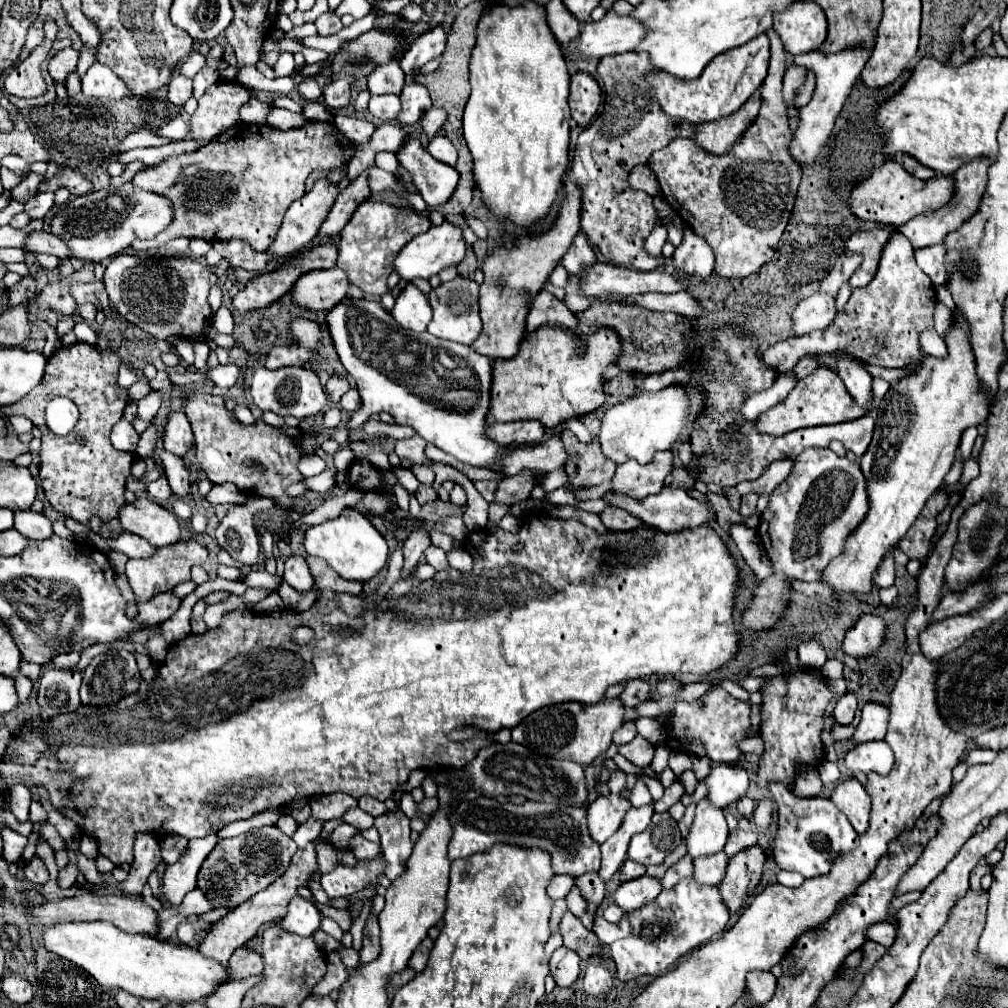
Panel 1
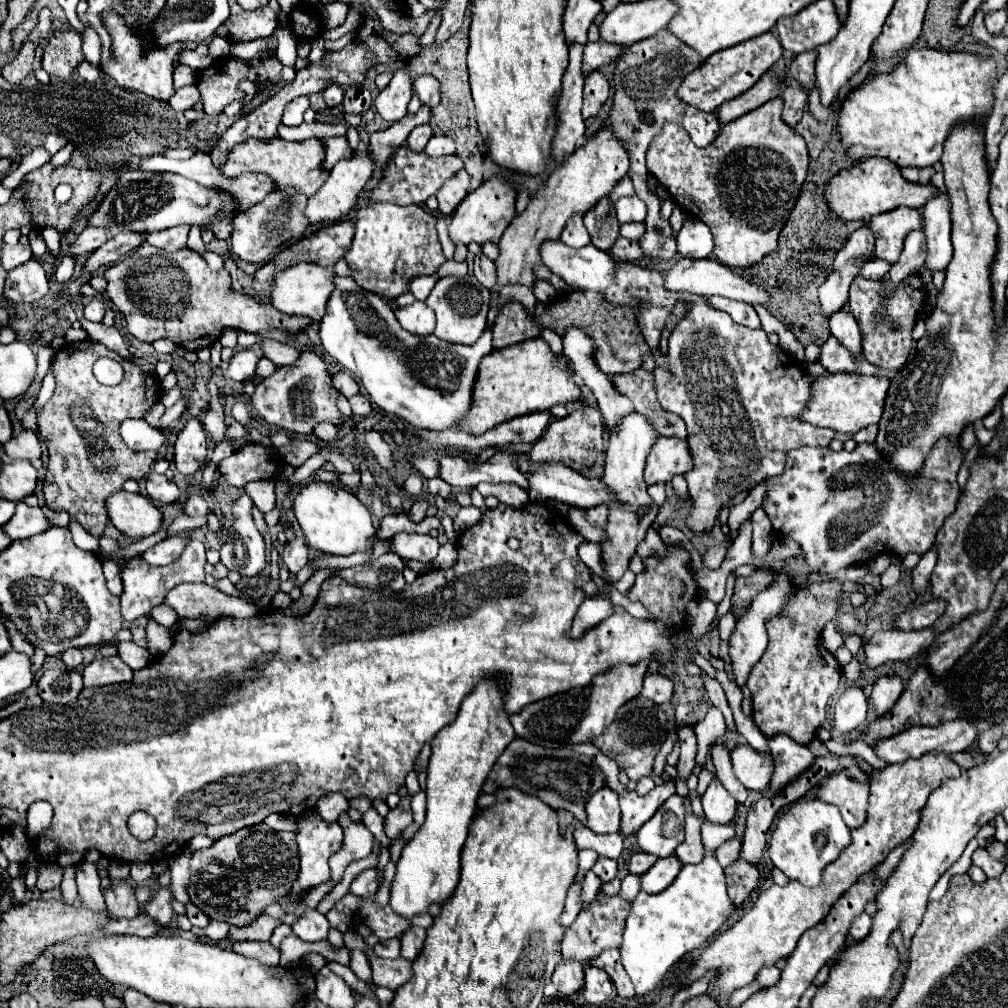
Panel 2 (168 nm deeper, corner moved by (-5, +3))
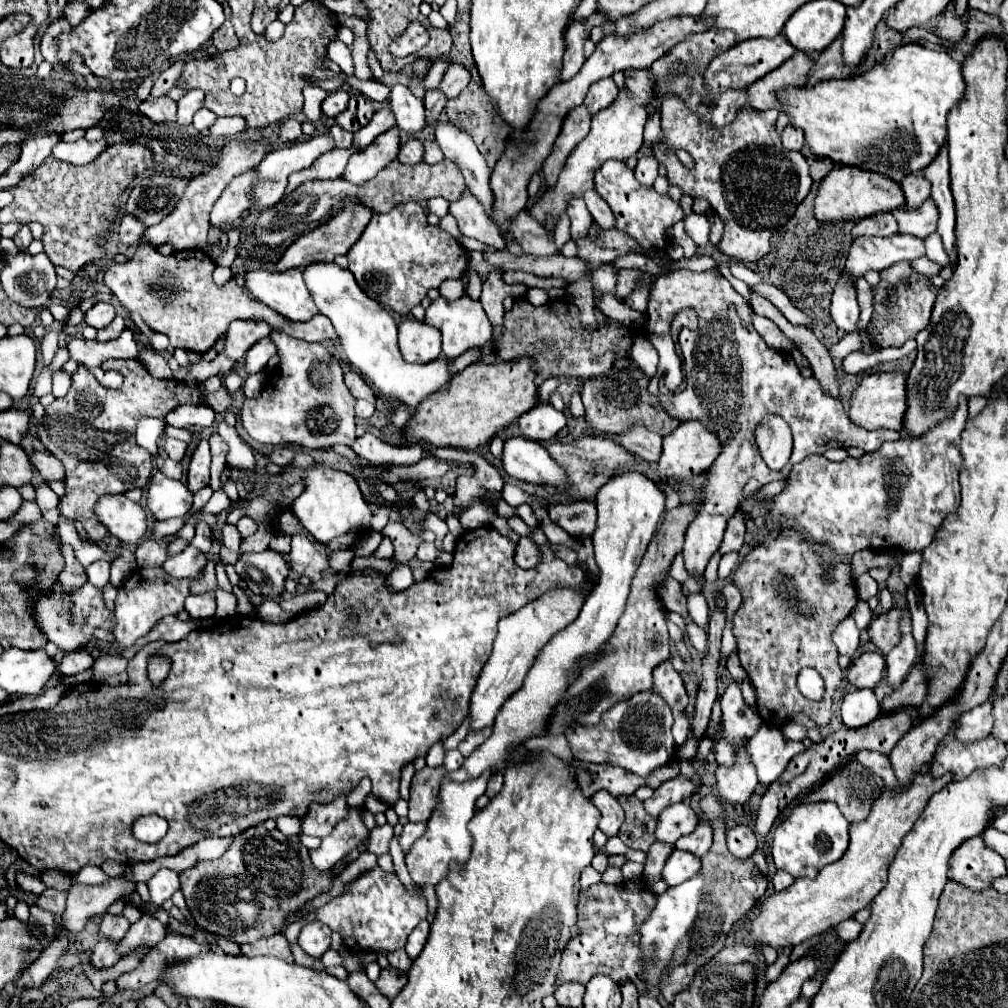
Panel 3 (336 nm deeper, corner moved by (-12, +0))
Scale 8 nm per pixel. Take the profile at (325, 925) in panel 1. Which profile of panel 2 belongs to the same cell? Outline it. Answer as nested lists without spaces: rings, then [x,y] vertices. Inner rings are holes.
[[[351,951],[350,956],[350,967],[353,972],[366,983],[372,982],[372,972],[370,961],[367,954],[363,951]]]

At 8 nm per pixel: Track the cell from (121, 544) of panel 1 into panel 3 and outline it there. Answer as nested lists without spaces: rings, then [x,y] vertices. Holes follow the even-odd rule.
[[[189,545],[183,553],[169,557],[163,563],[163,569],[175,579],[193,579],[205,569],[205,563],[207,563],[207,557],[199,549]]]

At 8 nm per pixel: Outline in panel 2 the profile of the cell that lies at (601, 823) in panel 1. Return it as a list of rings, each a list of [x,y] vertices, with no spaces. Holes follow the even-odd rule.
[[[602,786],[588,802],[588,828],[596,834],[610,834],[618,832],[620,828],[620,808],[618,808],[618,794],[608,786]]]

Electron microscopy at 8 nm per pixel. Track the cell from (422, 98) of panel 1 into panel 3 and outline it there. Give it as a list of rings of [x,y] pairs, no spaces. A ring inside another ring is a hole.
[[[451,63],[447,73],[445,73],[445,77],[443,77],[443,81],[441,81],[441,85],[439,85],[439,89],[449,99],[453,99],[453,97],[457,97],[469,85],[469,81],[471,81],[471,73],[463,65]]]

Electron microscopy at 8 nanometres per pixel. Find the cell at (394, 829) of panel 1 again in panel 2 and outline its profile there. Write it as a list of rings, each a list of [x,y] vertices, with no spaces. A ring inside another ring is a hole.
[[[402,798],[396,808],[388,812],[384,818],[384,832],[388,838],[398,838],[406,826],[410,826],[412,820],[412,810],[410,810],[410,798]]]

